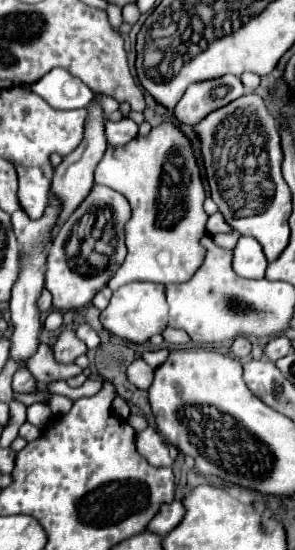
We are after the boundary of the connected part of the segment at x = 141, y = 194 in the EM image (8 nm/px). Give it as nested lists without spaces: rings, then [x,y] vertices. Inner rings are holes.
[[[164,121],[158,127],[154,127],[146,137],[138,135],[136,139],[132,139],[122,147],[108,147],[102,161],[96,167],[94,183],[106,185],[122,193],[132,209],[132,217],[126,223],[128,255],[122,267],[114,273],[114,277],[108,283],[112,291],[132,281],[152,281],[166,285],[166,283],[184,283],[186,279],[190,279],[190,275],[194,275],[194,271],[202,265],[204,259],[204,249],[200,245],[200,239],[206,233],[208,215],[202,209],[204,185],[192,141],[180,131],[176,123]]]

